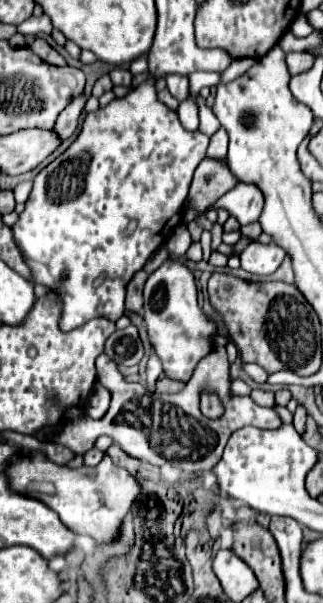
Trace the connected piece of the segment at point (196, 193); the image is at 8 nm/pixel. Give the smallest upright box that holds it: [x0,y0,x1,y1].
[187,157,237,215]

